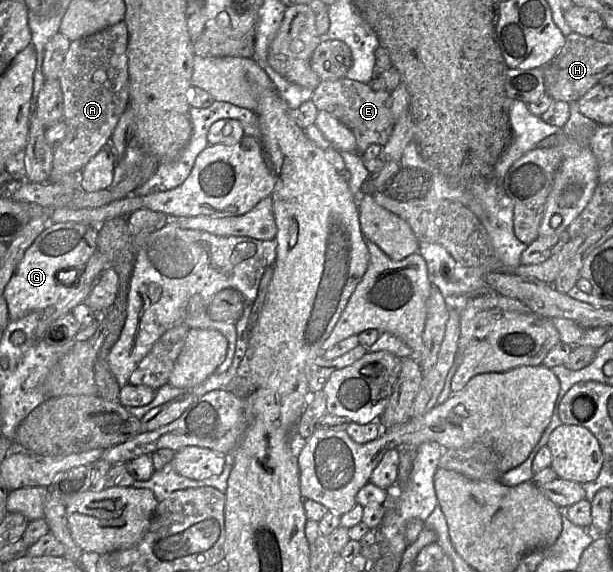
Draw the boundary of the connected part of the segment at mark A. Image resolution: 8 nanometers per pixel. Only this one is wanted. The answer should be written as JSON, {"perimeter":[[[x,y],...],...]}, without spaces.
{"perimeter":[[[120,21],[71,42],[58,76],[67,131],[62,143],[53,152],[48,182],[58,183],[68,173],[80,173],[86,163],[110,142],[121,115],[130,104],[128,39],[127,25]]]}

